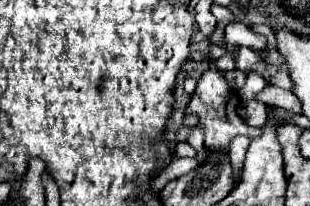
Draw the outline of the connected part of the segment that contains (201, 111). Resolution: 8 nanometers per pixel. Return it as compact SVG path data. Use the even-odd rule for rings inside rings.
M210 44L208 54L210 54L210 58L208 58L208 62L206 62L206 64L208 64L208 70L202 72L202 76L200 76L200 80L198 80L198 86L196 86L194 94L190 94L188 104L186 104L186 112L184 112L186 116L196 116L198 122L196 122L194 126L180 126L178 132L176 132L176 140L178 140L178 142L186 142L192 128L202 128L202 130L204 130L204 136L206 136L206 138L204 138L204 146L216 148L216 150L222 150L222 152L228 152L228 146L230 146L230 142L232 142L234 136L240 136L240 134L242 134L242 136L256 138L256 136L262 134L262 126L256 126L256 128L254 128L254 126L248 126L248 124L244 122L244 118L238 114L238 104L240 104L238 94L236 94L236 92L230 88L230 84L226 82L224 72L216 68L216 60L218 60L222 54L226 54L226 48L216 46L216 44Z

